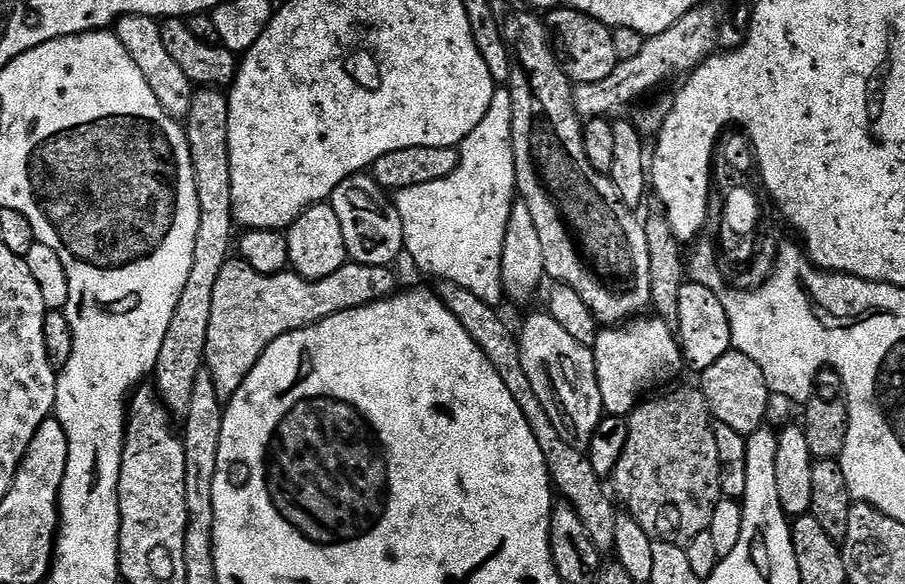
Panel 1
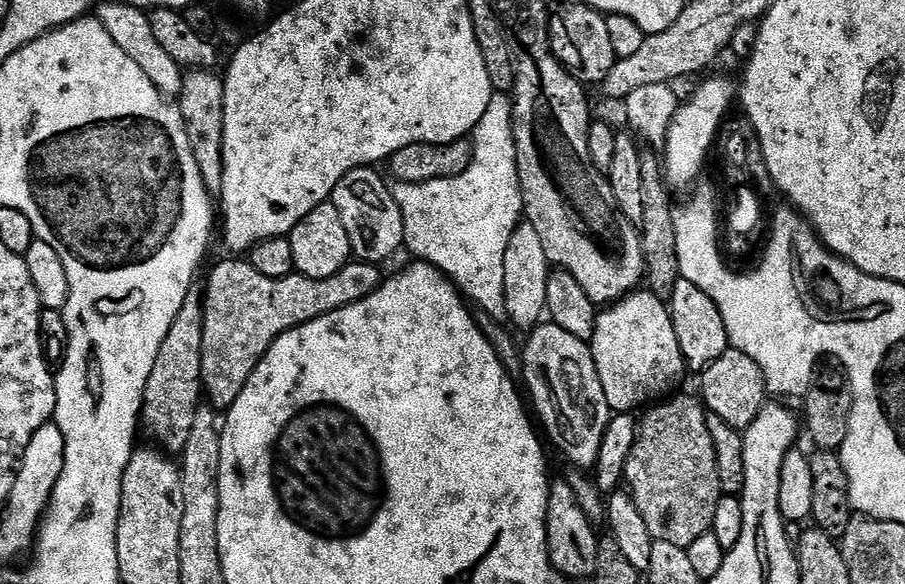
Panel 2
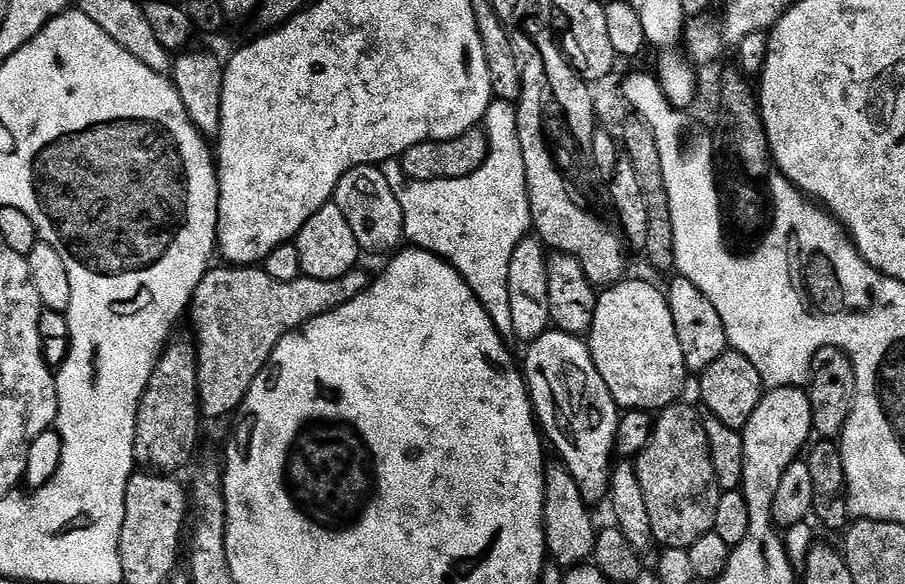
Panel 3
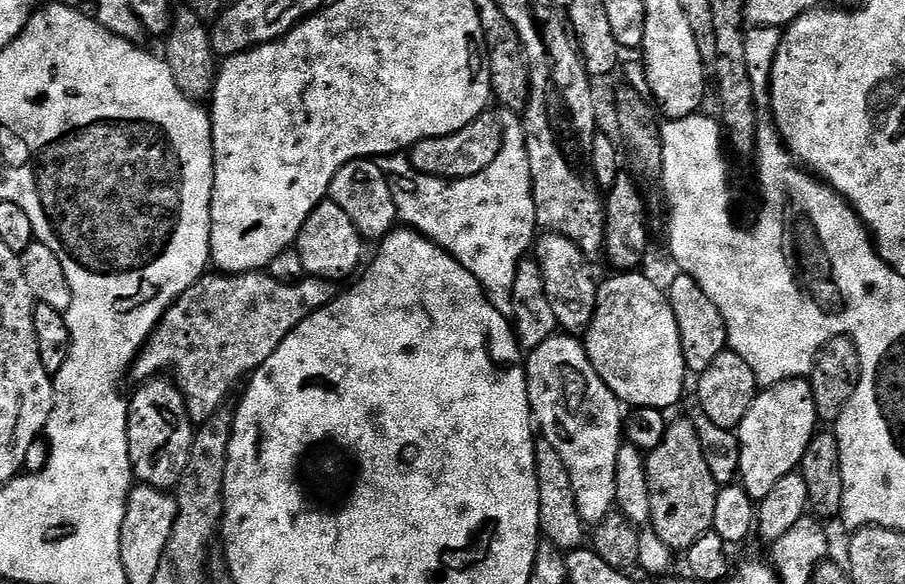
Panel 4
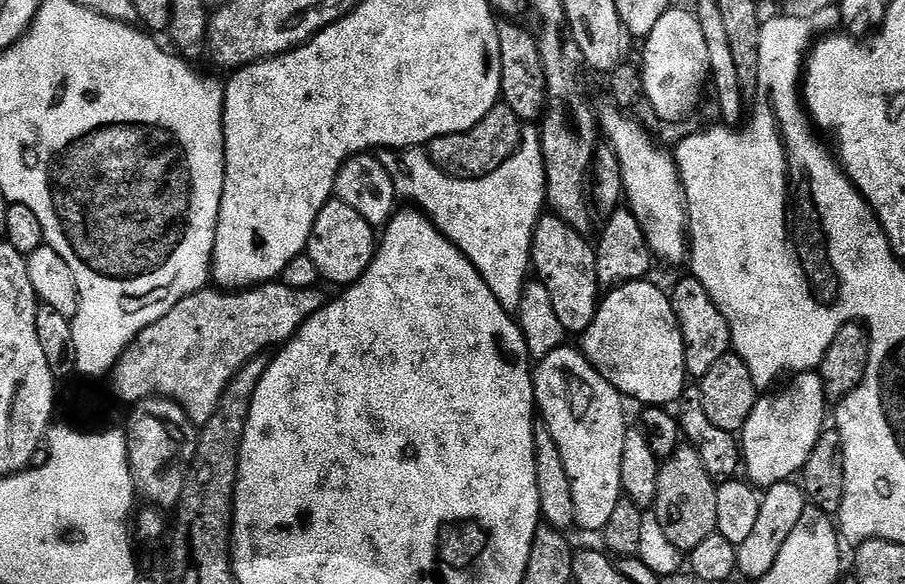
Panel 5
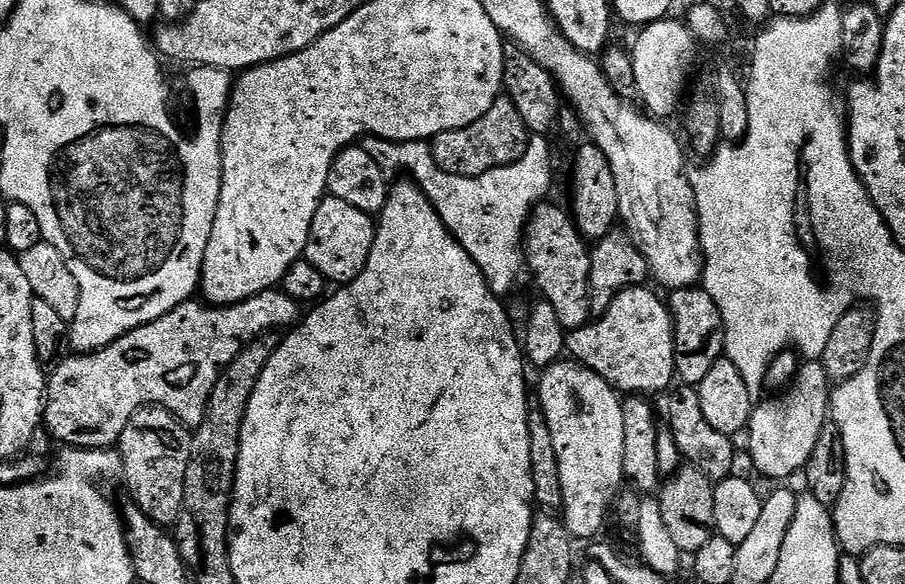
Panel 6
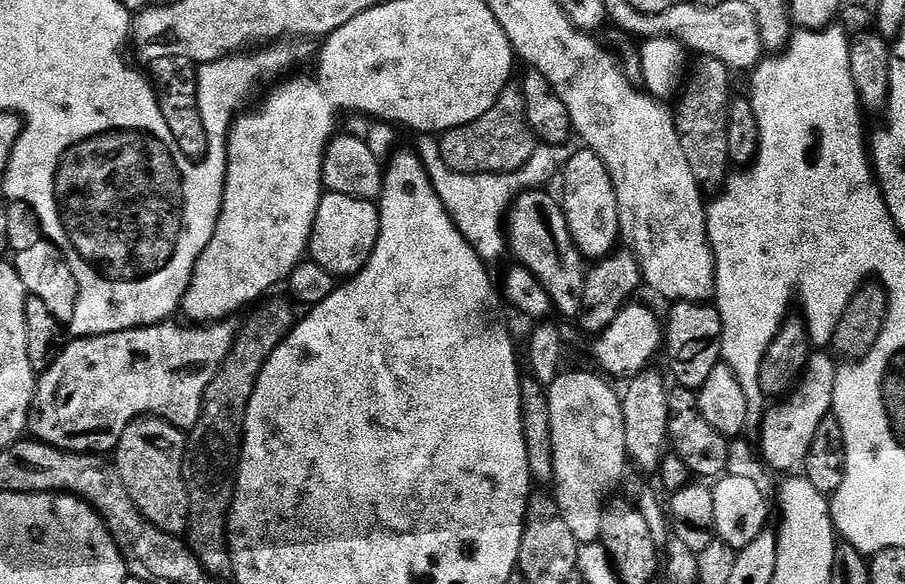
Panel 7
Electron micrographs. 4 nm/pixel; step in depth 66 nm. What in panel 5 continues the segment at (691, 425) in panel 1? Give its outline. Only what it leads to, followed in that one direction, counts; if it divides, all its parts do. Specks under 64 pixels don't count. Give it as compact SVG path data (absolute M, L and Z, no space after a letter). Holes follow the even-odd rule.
M684 442L663 461L658 474L658 494L654 511L662 526L663 533L670 542L683 554L690 554L694 546L700 545L710 534L717 532L718 526L718 494L717 481L702 466L702 458L698 458L698 450Z

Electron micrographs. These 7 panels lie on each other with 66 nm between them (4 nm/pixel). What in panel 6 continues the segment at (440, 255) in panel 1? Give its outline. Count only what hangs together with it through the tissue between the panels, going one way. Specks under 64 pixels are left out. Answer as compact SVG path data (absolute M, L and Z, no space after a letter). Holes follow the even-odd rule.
M533 135L528 149L518 162L501 168L491 168L481 176L455 176L446 174L438 166L432 153L431 143L423 140L379 140L369 136L363 141L366 149L378 162L385 174L409 172L411 179L419 184L428 201L436 207L438 218L450 230L450 234L474 258L478 270L487 278L490 290L496 296L506 294L516 284L520 268L525 267L524 238L528 217L532 209L545 199L552 188L552 148L548 136Z

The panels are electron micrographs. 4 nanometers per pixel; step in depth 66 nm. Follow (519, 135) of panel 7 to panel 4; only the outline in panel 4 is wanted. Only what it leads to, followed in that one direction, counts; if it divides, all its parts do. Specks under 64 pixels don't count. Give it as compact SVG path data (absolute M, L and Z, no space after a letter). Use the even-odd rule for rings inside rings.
M485 114L474 118L462 130L438 138L426 138L412 145L410 159L413 166L422 174L436 176L440 180L465 180L474 174L482 174L490 162L498 158L504 141L505 125L496 116Z

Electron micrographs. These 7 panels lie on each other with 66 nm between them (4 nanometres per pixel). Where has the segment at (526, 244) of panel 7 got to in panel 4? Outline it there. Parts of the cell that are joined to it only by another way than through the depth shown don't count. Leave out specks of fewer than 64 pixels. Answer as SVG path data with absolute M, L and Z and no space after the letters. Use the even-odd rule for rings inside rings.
M549 231L535 241L534 259L540 264L557 325L568 334L583 333L596 316L598 277L592 273L593 261L570 238Z

